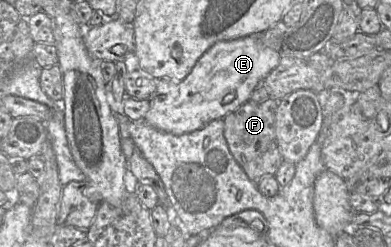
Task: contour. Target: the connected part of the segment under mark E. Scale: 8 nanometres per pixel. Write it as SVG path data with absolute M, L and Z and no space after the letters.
M256 36L219 41L196 62L183 80L156 78L150 108L144 121L161 131L181 135L196 131L209 122L224 117L250 100L253 90L275 69L281 56L264 46Z

